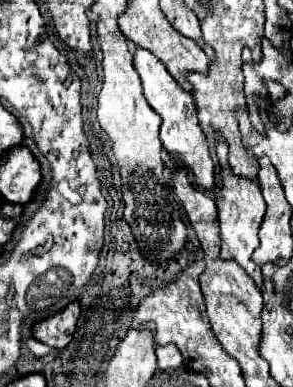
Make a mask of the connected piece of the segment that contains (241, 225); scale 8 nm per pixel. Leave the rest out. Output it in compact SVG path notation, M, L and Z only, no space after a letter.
M217 141L217 157L219 157L219 167L221 167L221 187L215 193L215 201L217 201L217 209L219 209L219 227L221 227L221 259L237 261L247 271L247 275L255 281L255 285L259 289L263 289L261 267L251 261L253 251L259 247L257 231L265 217L265 201L261 197L259 183L247 181L243 177L237 177L231 173L225 141Z

